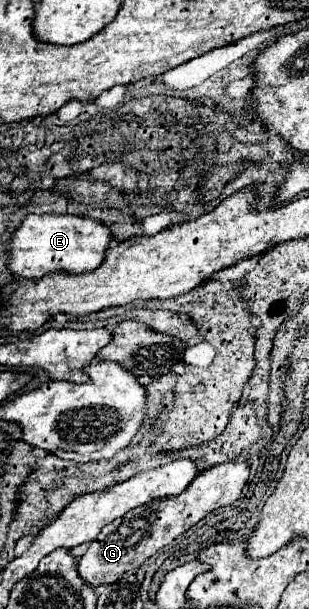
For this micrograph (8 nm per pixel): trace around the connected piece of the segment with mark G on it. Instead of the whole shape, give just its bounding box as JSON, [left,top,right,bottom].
[78,454,250,586]

